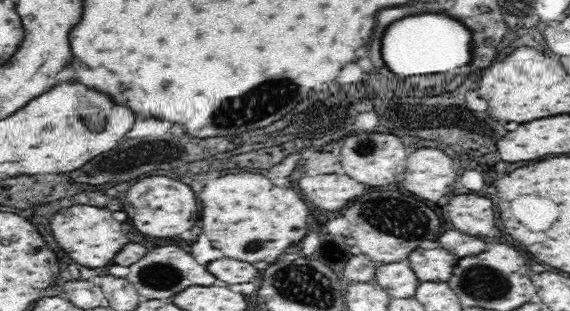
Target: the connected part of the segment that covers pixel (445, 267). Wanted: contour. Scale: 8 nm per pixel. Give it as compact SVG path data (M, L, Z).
M431 248L431 250L415 250L406 260L420 281L447 282L458 258L445 248Z

